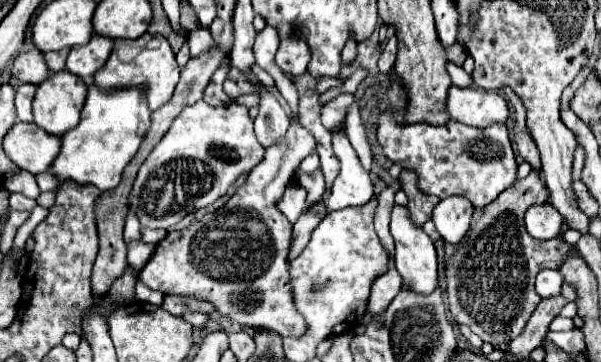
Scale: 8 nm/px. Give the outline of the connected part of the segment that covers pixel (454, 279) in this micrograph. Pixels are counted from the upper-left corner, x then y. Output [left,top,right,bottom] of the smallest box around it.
[446,172,564,344]

